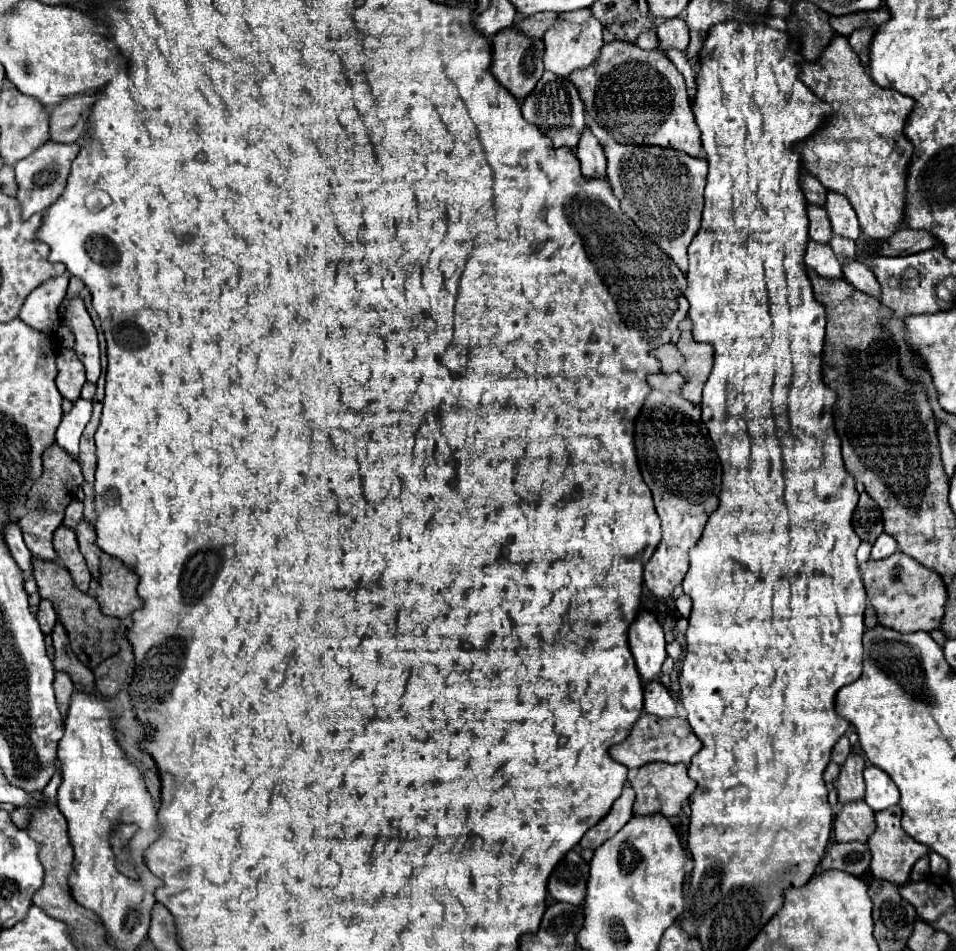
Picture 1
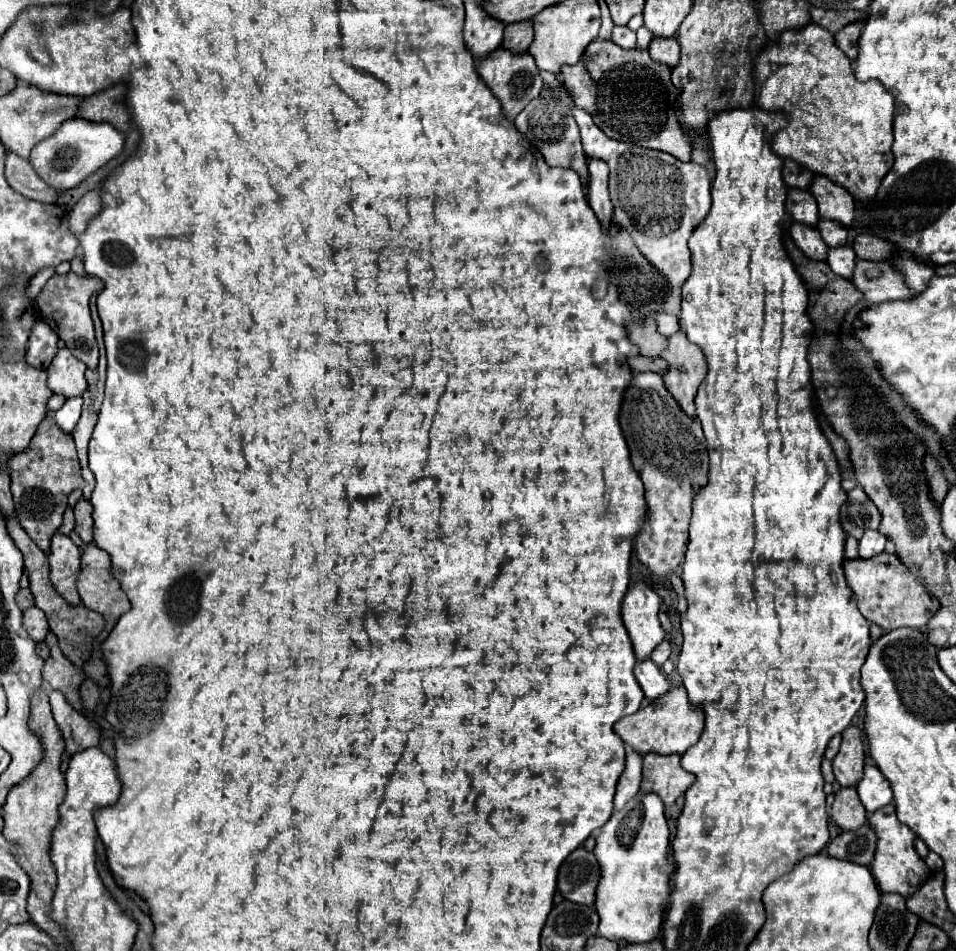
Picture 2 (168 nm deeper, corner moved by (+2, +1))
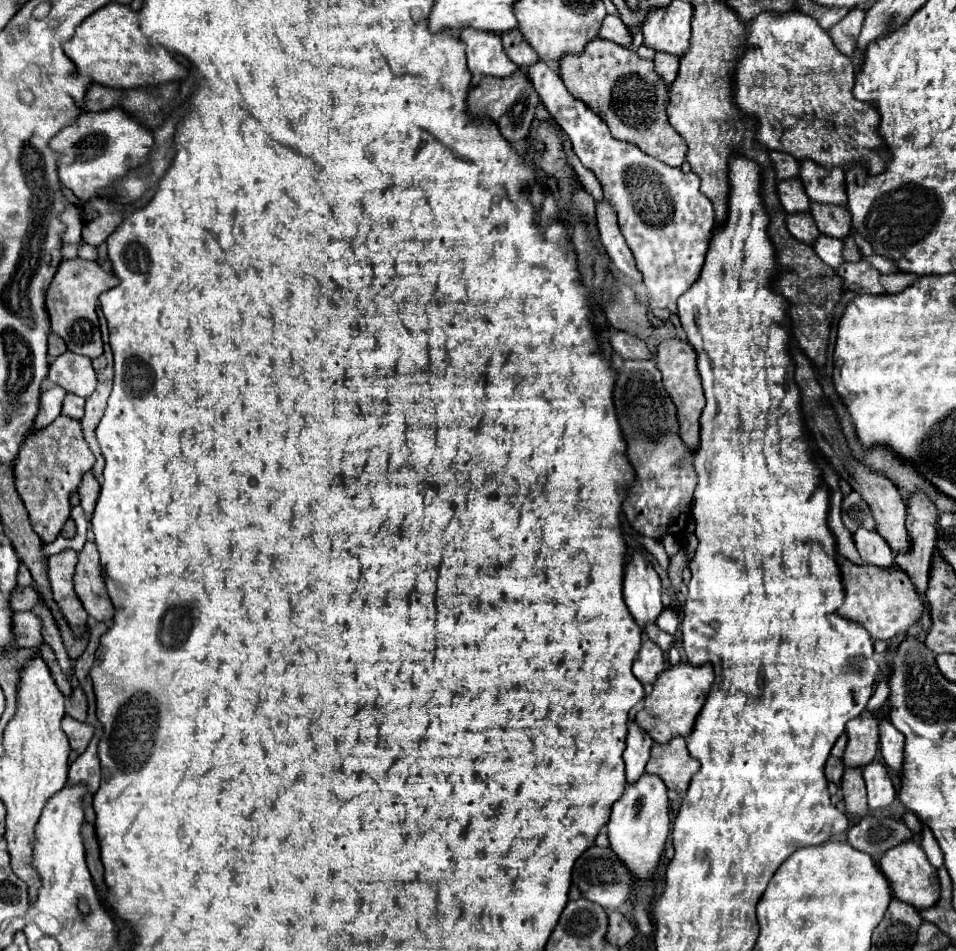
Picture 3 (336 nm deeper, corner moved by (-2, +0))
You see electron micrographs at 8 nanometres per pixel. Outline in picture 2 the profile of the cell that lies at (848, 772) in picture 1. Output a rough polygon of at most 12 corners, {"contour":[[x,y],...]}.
{"contour":[[858,727],[842,733],[832,761],[840,787],[856,787],[864,771]]}

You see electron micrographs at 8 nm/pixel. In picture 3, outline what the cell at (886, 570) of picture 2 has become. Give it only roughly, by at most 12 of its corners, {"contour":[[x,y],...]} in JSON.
{"contour":[[838,556],[844,604],[872,640],[890,640],[924,610],[900,568]]}

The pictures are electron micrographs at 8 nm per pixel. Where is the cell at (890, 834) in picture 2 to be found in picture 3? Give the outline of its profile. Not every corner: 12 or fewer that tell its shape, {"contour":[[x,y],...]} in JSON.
{"contour":[[914,840],[880,858],[894,896],[916,910],[938,902],[936,868]]}

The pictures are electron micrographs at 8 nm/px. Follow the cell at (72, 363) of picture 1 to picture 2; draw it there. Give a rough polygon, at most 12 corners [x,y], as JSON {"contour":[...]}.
{"contour":[[66,347],[48,367],[48,387],[78,397],[86,365]]}

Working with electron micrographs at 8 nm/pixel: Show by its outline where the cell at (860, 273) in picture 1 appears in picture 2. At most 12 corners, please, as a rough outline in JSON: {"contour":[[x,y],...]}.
{"contour":[[852,247],[828,251],[828,265],[844,279],[852,279],[856,253]]}

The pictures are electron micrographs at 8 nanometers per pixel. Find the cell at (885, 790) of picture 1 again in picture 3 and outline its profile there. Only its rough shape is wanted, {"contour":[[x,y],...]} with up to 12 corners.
{"contour":[[882,762],[864,766],[868,806],[892,804],[896,790]]}

